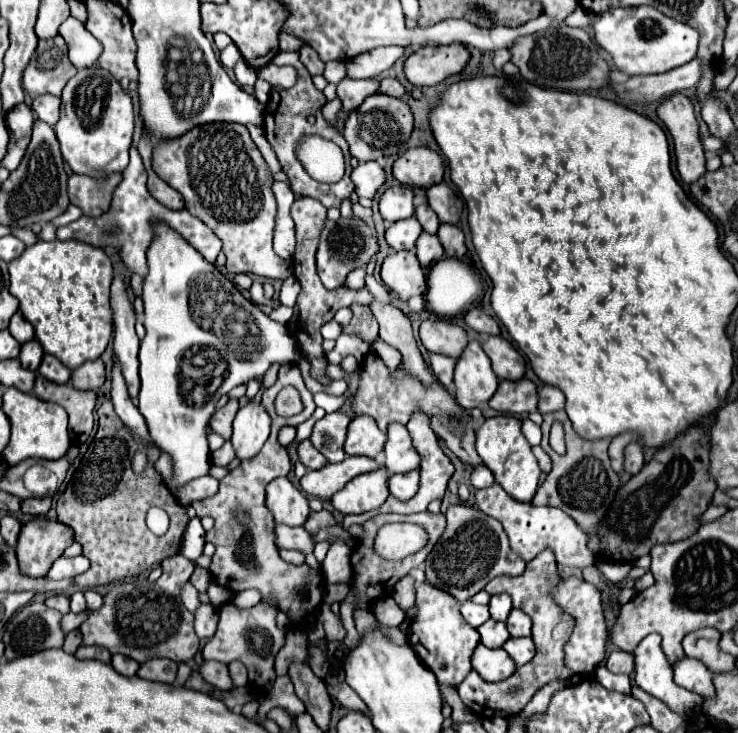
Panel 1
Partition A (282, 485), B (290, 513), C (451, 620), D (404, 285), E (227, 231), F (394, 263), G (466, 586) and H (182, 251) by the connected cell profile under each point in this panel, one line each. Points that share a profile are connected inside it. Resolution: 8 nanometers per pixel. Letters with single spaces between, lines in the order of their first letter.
A B
C
D F
E
G
H

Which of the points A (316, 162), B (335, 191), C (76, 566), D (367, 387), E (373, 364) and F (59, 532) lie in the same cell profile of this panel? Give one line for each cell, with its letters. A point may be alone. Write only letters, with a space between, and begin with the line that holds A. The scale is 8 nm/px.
A
B
C
D E
F

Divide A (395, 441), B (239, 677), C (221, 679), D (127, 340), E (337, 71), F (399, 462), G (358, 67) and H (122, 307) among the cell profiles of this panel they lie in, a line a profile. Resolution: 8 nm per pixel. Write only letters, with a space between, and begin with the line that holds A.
A F
B
C
D H
E
G

